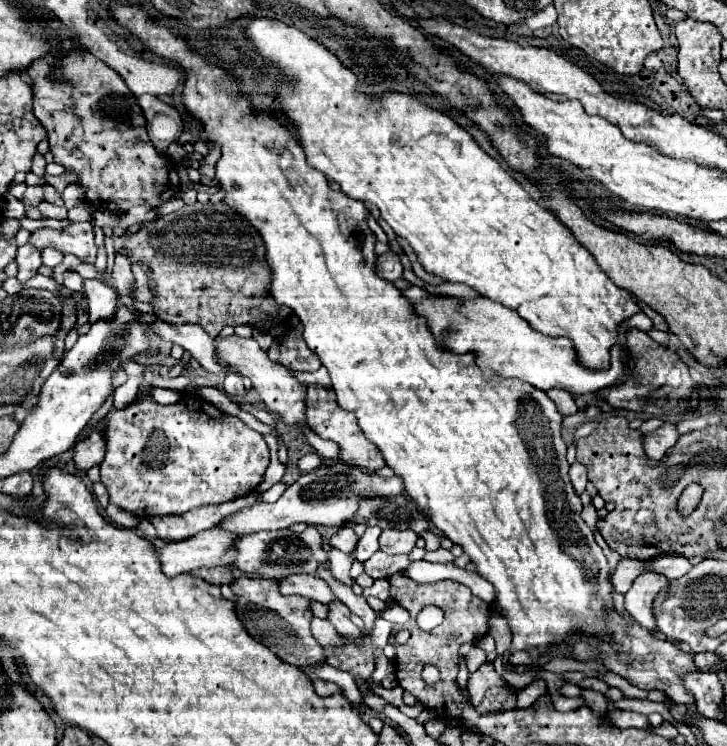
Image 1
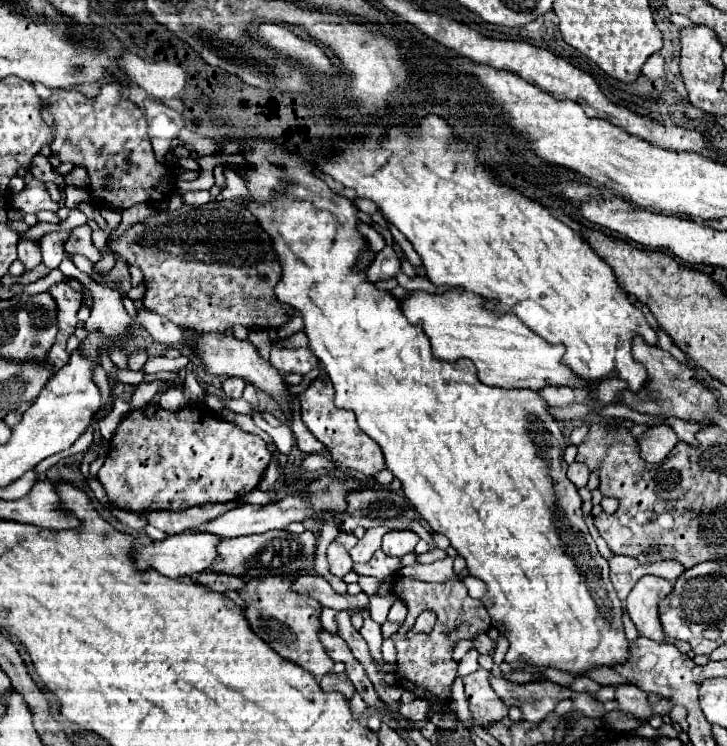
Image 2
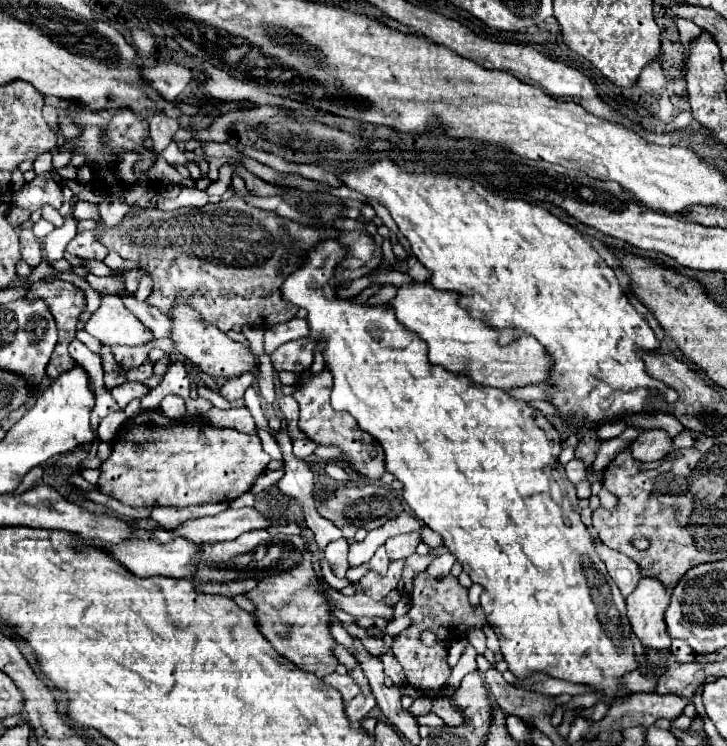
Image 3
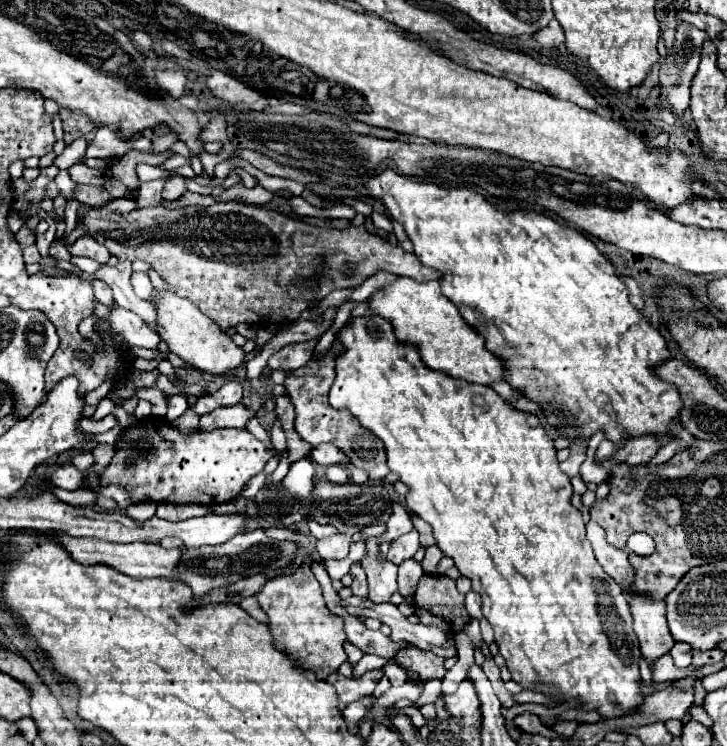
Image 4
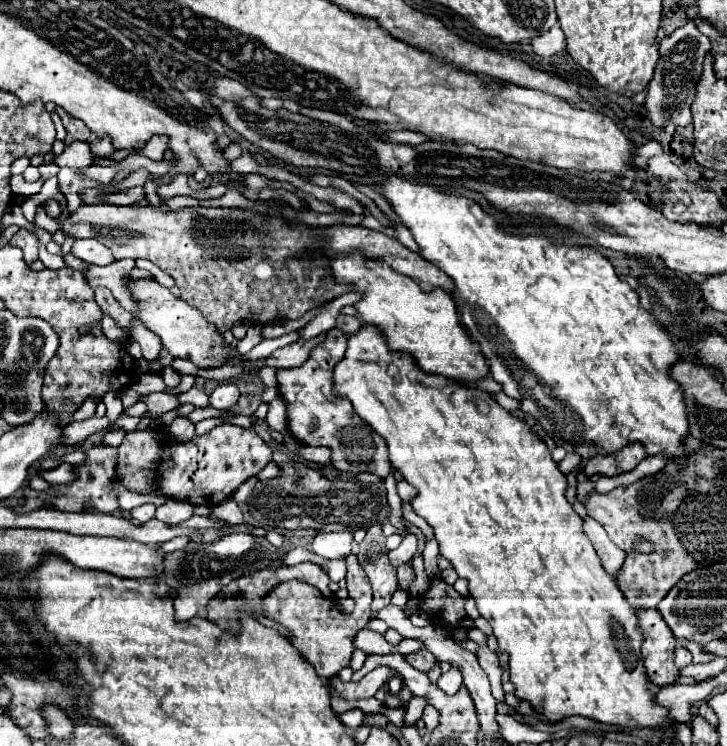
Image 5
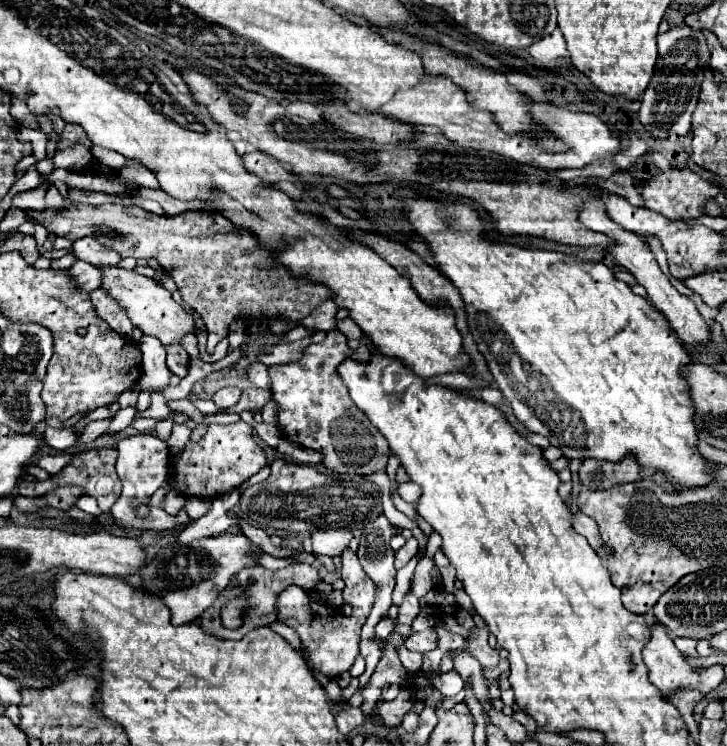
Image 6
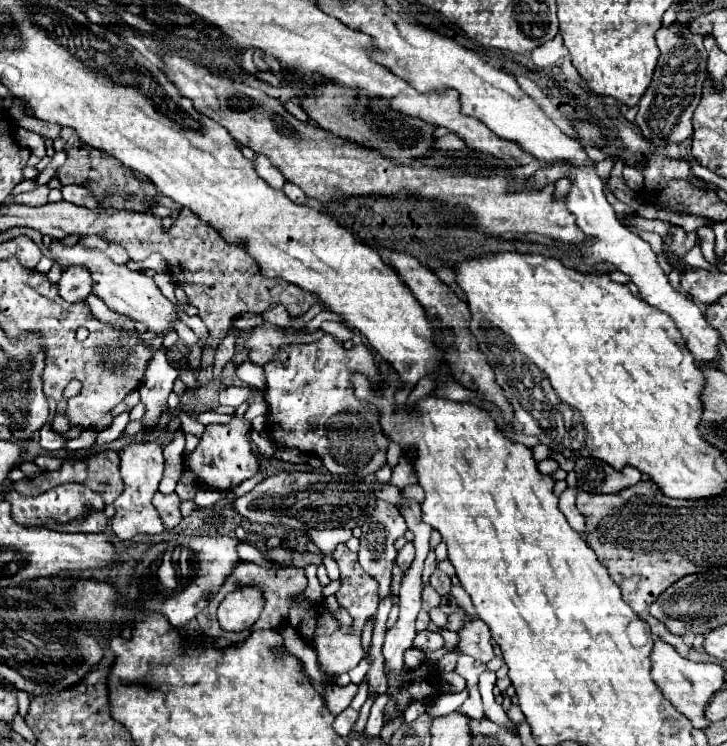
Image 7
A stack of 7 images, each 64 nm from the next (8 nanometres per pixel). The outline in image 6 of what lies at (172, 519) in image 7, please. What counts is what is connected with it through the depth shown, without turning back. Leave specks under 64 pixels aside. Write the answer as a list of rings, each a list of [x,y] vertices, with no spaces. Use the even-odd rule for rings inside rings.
[[[168,492],[166,502],[164,502],[162,508],[170,510],[170,514],[176,514],[176,510],[180,510],[184,504],[186,504],[186,498],[184,498],[184,496],[180,496],[180,494],[176,494],[176,492]]]

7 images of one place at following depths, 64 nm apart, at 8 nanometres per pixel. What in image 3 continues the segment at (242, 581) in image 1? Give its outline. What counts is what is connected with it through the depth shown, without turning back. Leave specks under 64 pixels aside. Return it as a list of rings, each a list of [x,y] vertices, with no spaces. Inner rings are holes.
[[[312,554],[296,566],[296,570],[288,570],[288,574],[274,574],[262,578],[254,590],[246,592],[246,598],[254,602],[256,610],[252,616],[256,618],[256,626],[260,634],[276,648],[276,652],[298,668],[324,678],[334,672],[336,658],[332,654],[332,636],[328,632],[328,604],[316,588],[316,574],[312,570]]]

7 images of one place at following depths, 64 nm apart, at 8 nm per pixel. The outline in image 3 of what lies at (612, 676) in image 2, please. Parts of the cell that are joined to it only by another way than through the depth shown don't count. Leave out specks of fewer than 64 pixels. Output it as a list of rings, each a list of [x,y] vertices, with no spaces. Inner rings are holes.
[[[658,668],[658,670],[656,670],[656,678],[646,680],[646,678],[642,678],[638,672],[630,672],[630,674],[626,674],[626,676],[622,678],[622,686],[624,686],[626,690],[630,690],[630,692],[654,692],[660,674],[662,674],[662,670]]]

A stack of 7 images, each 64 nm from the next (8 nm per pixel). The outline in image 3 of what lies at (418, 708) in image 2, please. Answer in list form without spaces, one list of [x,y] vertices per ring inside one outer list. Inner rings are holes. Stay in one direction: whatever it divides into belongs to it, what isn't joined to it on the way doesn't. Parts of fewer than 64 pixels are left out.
[[[416,698],[416,700],[412,702],[412,706],[408,708],[408,712],[414,714],[414,716],[424,716],[424,714],[428,714],[430,710],[432,710],[432,700],[430,700],[430,698]]]

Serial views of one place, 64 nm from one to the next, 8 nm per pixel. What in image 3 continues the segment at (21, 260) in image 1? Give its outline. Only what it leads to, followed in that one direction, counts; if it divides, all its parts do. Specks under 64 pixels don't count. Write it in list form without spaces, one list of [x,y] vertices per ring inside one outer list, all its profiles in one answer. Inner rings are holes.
[[[22,230],[20,232],[20,252],[22,252],[22,260],[32,268],[42,262],[40,240],[32,234],[32,230]]]

